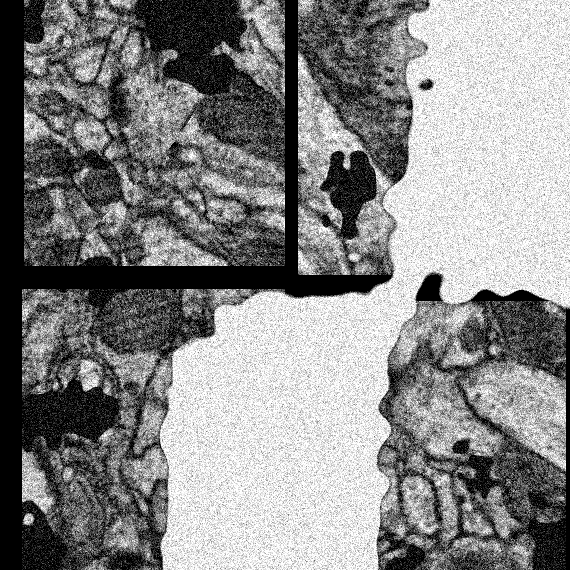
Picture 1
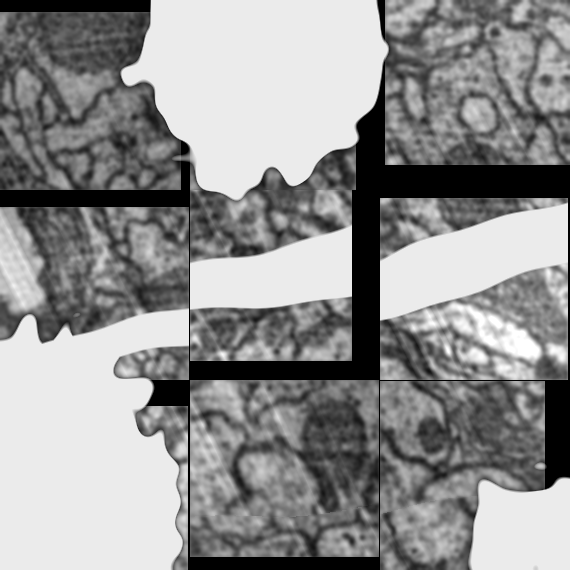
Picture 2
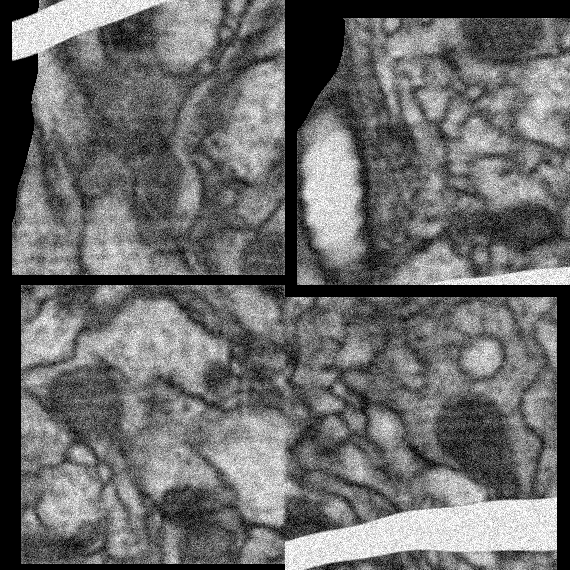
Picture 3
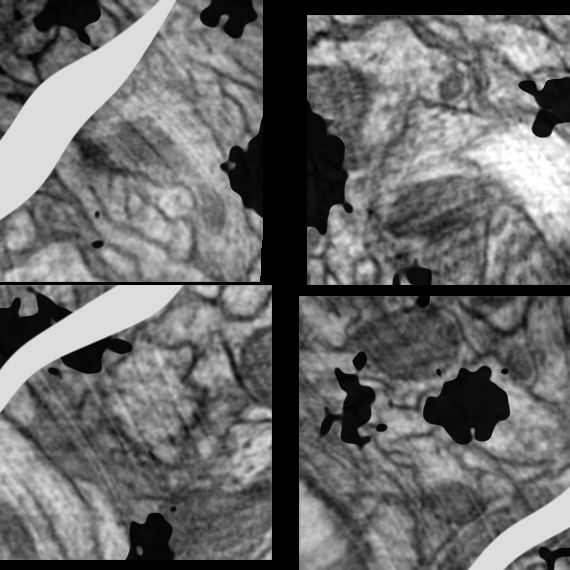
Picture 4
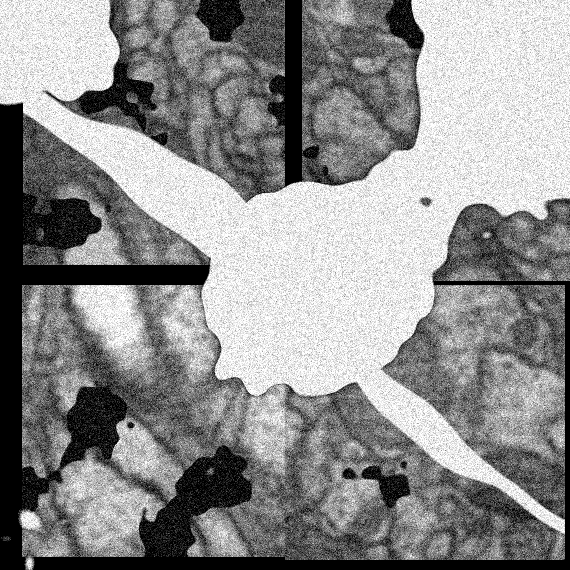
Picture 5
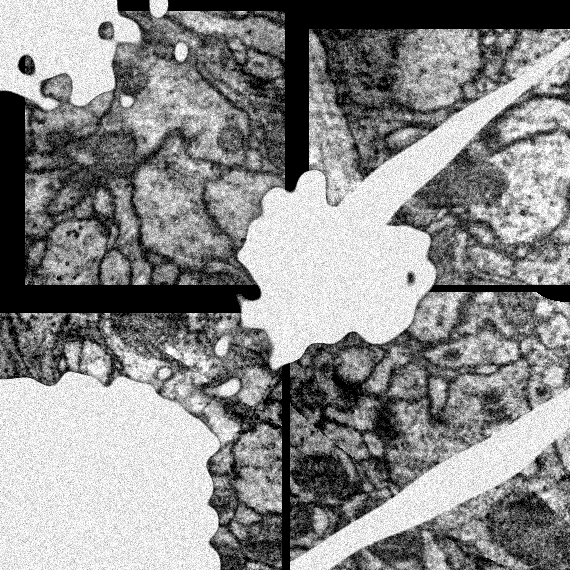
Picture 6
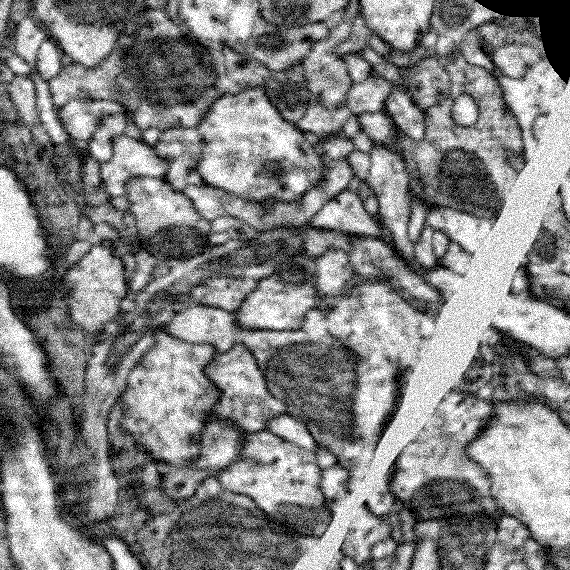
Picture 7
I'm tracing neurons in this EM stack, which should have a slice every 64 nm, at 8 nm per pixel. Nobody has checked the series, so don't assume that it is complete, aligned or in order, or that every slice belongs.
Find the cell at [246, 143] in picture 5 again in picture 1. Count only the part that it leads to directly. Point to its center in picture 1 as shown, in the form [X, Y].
[144, 472]

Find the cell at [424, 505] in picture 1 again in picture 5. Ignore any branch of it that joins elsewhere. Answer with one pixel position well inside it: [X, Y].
[416, 526]

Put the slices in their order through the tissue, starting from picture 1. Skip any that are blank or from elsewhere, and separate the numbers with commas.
1, 6, 2, 3, 7, 4, 5

